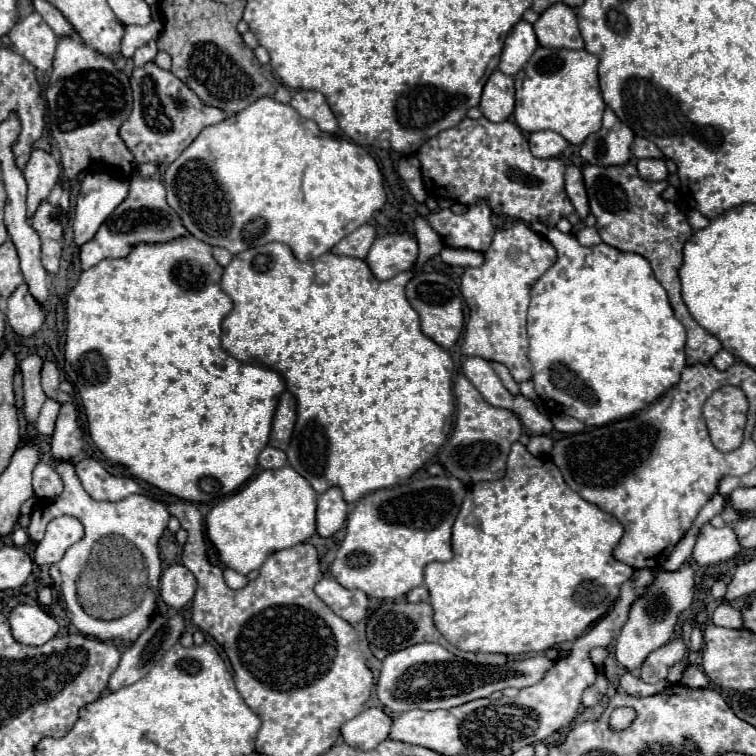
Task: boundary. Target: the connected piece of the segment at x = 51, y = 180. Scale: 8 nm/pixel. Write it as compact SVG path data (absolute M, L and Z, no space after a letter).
M33 150L27 166L23 168L29 192L27 192L27 216L31 218L41 200L49 196L53 186L59 180L61 166L57 160L45 150Z

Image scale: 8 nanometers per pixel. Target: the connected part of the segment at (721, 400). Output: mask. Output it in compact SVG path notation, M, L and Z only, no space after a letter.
M737 386L715 390L703 406L711 442L721 452L731 452L741 446L747 420L747 398Z

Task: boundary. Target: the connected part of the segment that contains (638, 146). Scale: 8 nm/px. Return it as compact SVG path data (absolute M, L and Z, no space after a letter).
M635 138L633 140L633 144L631 144L631 154L633 154L633 158L663 158L663 152L659 152L659 148L653 144L653 142L649 142L649 140L645 140L645 138Z

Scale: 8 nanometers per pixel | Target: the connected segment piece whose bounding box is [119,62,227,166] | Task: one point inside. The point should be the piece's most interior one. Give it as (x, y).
(161, 126)

